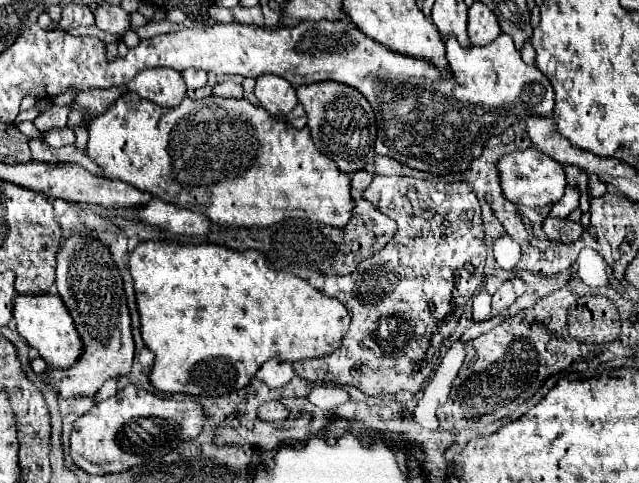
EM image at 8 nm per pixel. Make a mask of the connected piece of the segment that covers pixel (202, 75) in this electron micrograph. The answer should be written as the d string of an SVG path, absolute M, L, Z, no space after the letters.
M185 69L181 75L189 89L199 89L207 83L207 73L203 69Z

